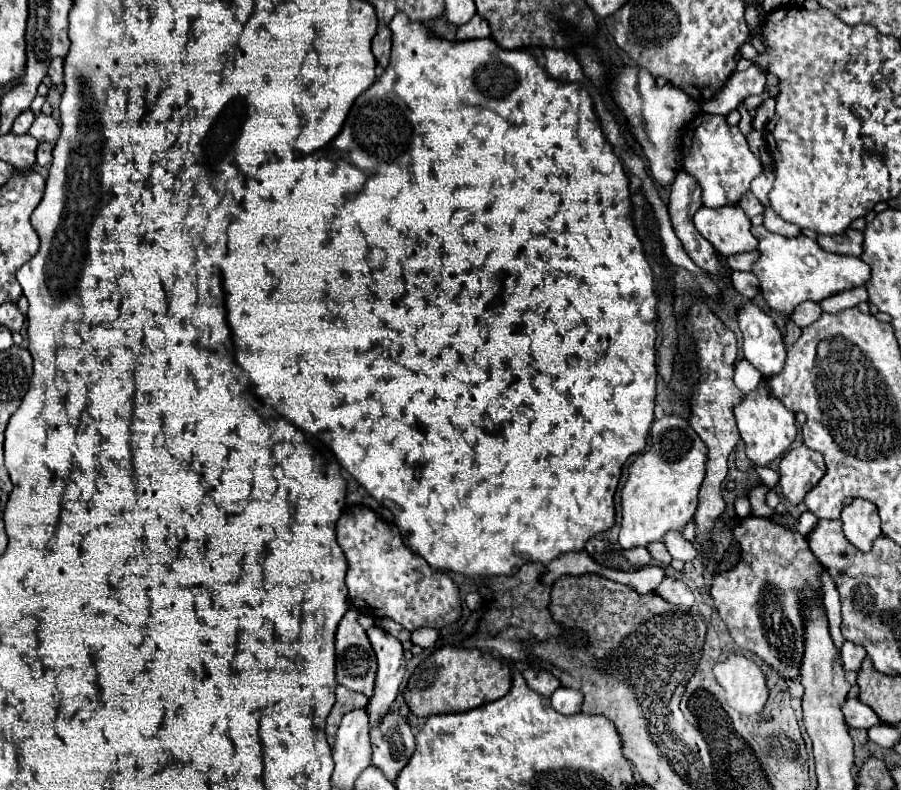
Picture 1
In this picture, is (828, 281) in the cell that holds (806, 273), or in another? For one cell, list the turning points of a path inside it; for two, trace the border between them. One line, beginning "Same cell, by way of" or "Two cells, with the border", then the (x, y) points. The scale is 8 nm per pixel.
Same cell, by way of (817, 285)

